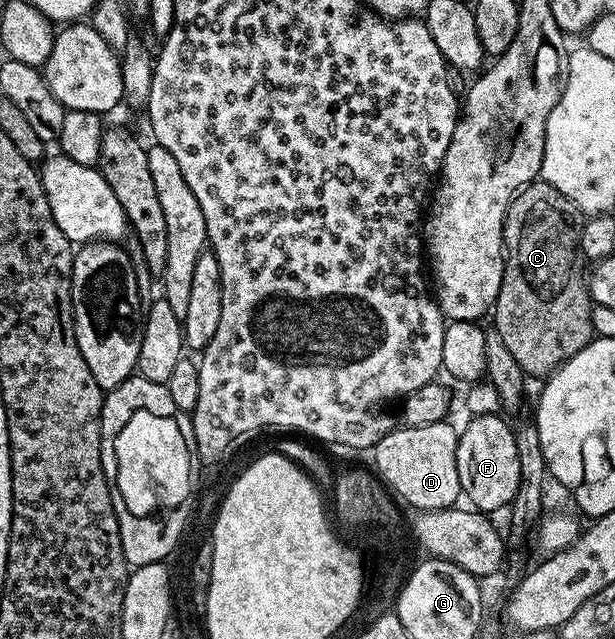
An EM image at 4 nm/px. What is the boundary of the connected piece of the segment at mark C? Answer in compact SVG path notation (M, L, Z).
M536 180L524 186L503 221L503 244L509 251L503 264L503 283L493 307L494 333L501 336L505 348L517 360L524 375L546 379L561 364L591 343L591 290L587 287L588 275L583 274L579 237L583 231L581 211L547 182Z

